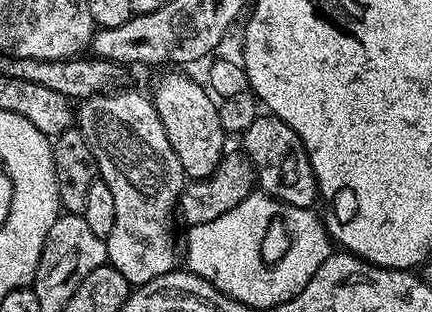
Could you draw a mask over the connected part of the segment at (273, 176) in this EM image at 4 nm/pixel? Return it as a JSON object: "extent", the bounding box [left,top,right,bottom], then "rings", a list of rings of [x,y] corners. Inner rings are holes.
{"extent":[241,115,317,209],"rings":[[[260,115],[253,119],[253,123],[249,123],[249,127],[241,135],[241,141],[242,152],[251,160],[258,188],[262,192],[293,207],[309,209],[316,204],[317,190],[309,155],[289,123],[270,115]]]}

